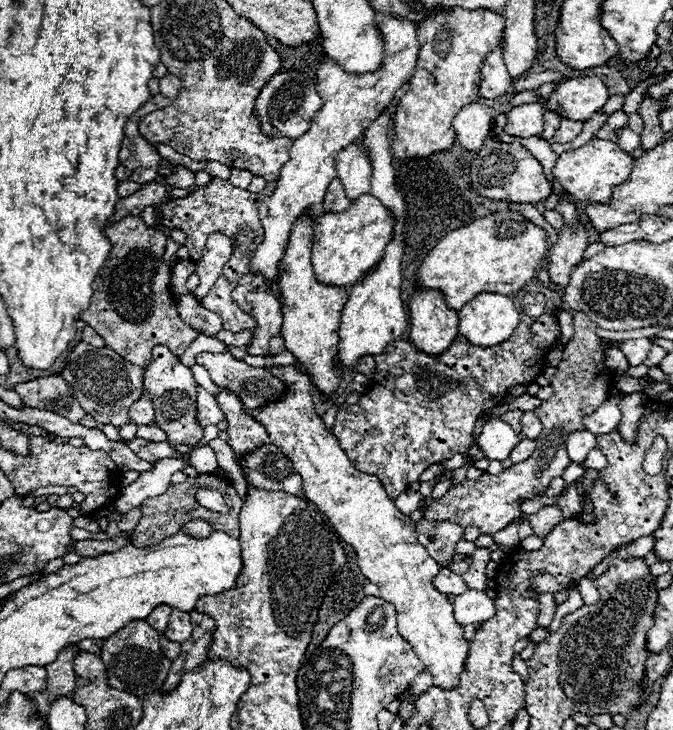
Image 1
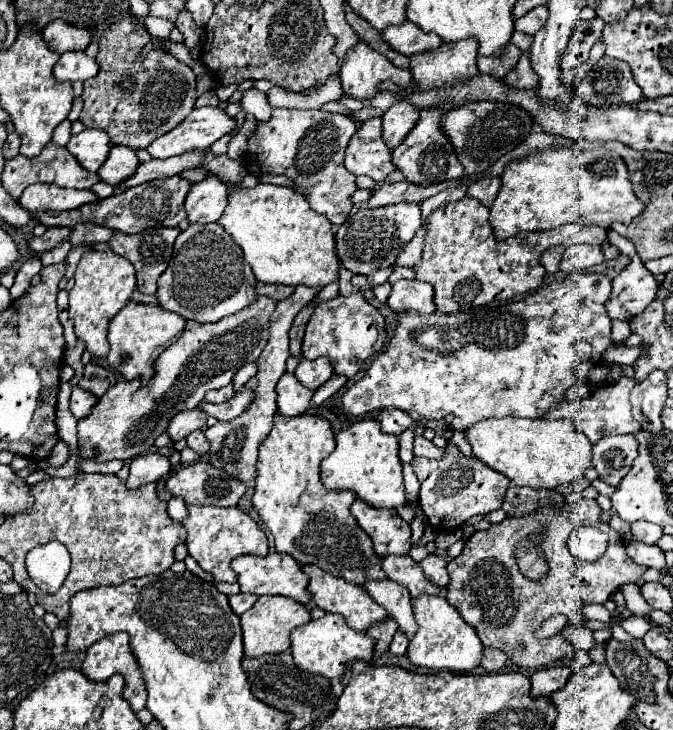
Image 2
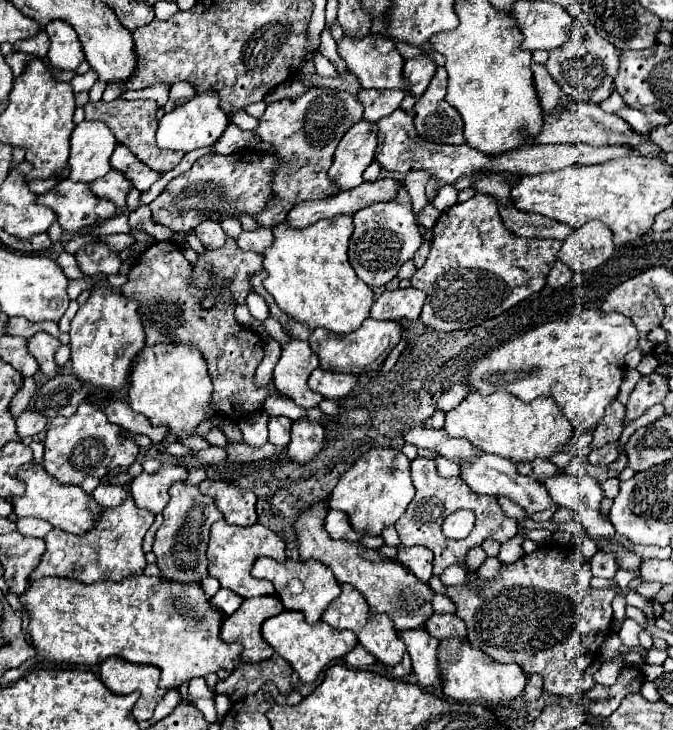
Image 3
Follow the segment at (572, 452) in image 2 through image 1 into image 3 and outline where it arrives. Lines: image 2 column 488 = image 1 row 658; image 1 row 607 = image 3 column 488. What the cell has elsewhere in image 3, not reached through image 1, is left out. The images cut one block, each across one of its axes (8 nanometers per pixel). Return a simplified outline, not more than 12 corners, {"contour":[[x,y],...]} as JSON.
{"contour":[[470,392],[444,430],[516,462],[572,438],[552,398]]}

